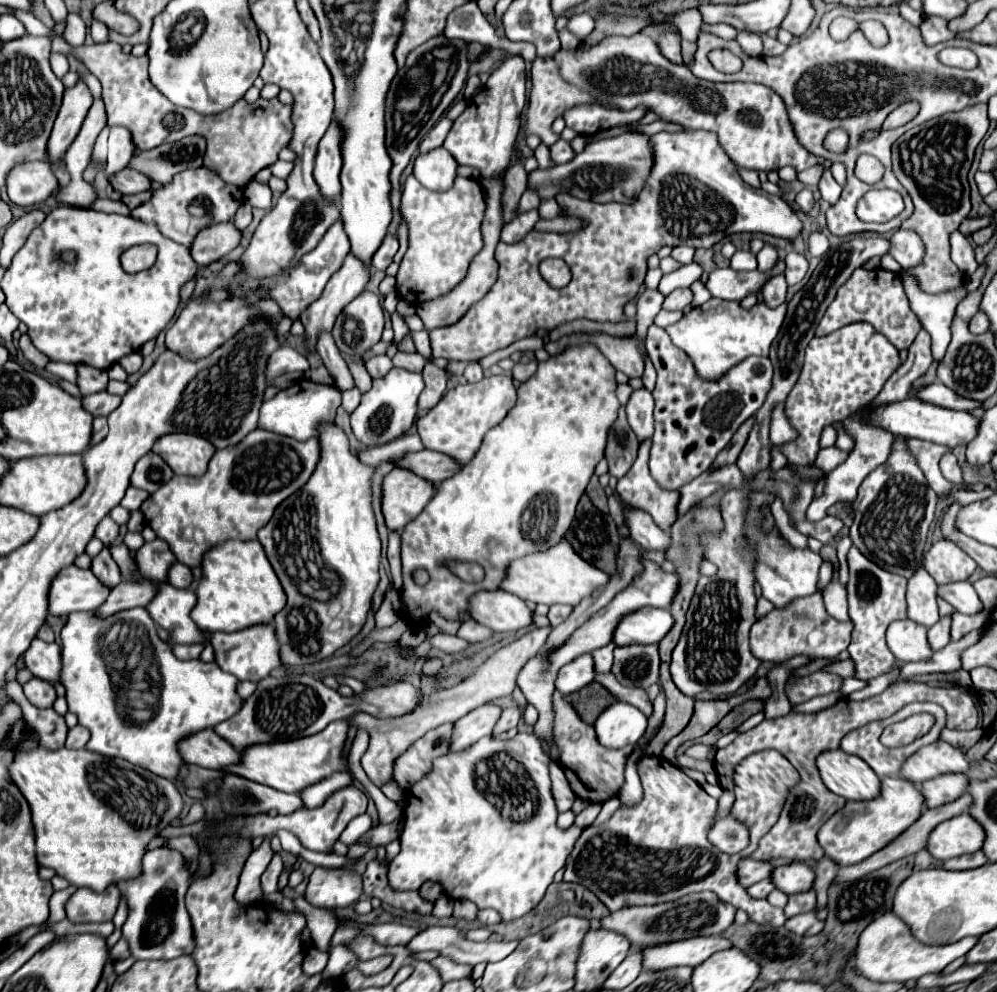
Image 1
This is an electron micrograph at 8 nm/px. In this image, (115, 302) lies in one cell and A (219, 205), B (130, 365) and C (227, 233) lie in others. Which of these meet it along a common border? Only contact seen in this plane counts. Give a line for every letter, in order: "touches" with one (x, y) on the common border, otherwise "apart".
A: touches (159, 230)
B: touches (128, 354)
C: touches (192, 257)

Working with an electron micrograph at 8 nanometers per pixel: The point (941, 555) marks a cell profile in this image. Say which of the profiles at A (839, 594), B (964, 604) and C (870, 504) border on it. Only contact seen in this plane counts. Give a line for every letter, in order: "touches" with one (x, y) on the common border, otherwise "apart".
A: apart
B: touches (954, 582)
C: touches (923, 555)

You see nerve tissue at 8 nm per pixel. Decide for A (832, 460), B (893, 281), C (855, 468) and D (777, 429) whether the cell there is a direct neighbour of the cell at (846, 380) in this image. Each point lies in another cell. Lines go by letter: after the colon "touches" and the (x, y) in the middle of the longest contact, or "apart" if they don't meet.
A: touches (816, 456)
B: touches (866, 322)
C: touches (852, 415)
D: touches (789, 425)

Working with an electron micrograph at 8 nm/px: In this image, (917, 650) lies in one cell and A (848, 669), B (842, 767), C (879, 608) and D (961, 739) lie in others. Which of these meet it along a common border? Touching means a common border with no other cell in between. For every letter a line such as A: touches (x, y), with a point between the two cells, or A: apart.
A: apart
B: apart
C: touches (886, 639)
D: apart

